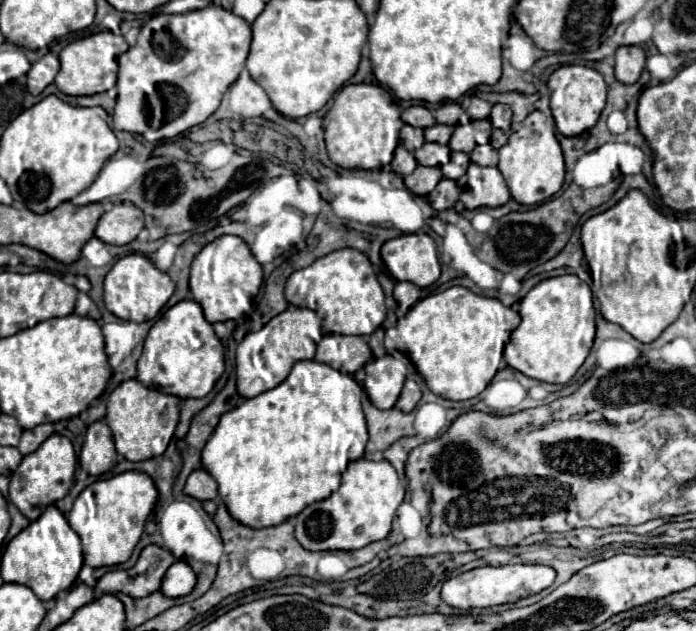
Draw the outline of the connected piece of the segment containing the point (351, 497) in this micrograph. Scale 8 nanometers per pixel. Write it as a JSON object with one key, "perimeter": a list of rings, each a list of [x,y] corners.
{"perimeter":[[[356,459],[342,473],[342,485],[328,499],[308,505],[296,517],[296,539],[308,551],[354,551],[368,543],[380,541],[390,533],[390,523],[404,499],[404,485],[396,469],[384,459],[380,463]]]}

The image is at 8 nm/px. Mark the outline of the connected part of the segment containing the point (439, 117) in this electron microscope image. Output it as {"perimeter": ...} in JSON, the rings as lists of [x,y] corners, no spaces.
{"perimeter":[[[444,103],[434,111],[434,117],[437,123],[456,127],[456,125],[461,125],[459,120],[464,111],[458,103]]]}

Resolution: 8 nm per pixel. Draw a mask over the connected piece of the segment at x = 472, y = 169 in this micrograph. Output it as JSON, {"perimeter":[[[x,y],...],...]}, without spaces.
{"perimeter":[[[470,163],[466,175],[460,177],[456,183],[460,191],[460,201],[466,209],[500,207],[510,201],[508,185],[498,167],[482,167]]]}

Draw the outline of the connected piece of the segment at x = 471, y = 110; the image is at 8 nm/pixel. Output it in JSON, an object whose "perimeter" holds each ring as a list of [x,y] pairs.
{"perimeter":[[[472,97],[472,103],[470,103],[470,107],[468,107],[468,115],[472,117],[472,119],[488,119],[488,115],[490,115],[490,109],[492,109],[492,105],[488,103],[488,101],[484,101],[484,99],[480,99],[480,97]]]}

